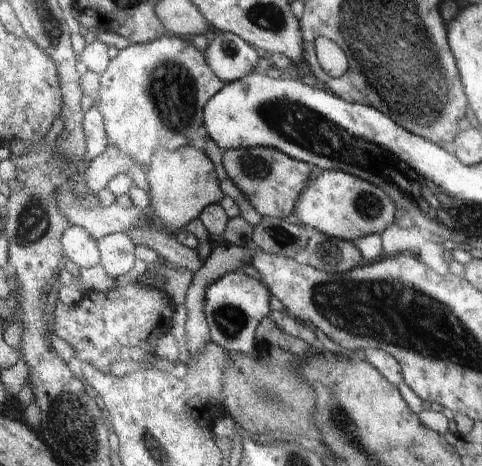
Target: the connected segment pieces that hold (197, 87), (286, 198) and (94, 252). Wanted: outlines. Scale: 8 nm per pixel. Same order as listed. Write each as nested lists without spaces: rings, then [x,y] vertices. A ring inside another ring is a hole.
[[[166,33],[159,39],[153,40],[151,43],[132,43],[124,49],[118,51],[118,55],[113,60],[109,60],[108,66],[104,71],[104,74],[100,79],[99,89],[99,111],[101,112],[103,121],[105,122],[105,131],[107,132],[107,141],[114,145],[123,155],[126,155],[134,165],[140,167],[146,180],[148,180],[148,173],[151,170],[153,164],[153,157],[160,151],[174,152],[180,147],[188,146],[190,140],[194,138],[194,134],[200,130],[200,126],[203,124],[203,110],[205,104],[214,96],[224,85],[211,69],[211,66],[206,60],[204,51],[198,50],[191,43],[191,39],[183,38],[176,35]]]
[[[268,147],[226,149],[223,152],[227,177],[241,188],[254,210],[261,216],[293,219],[295,204],[301,192],[310,182],[310,166],[305,162],[286,156],[283,152]]]
[[[80,225],[67,228],[63,236],[63,247],[68,258],[80,269],[96,266],[102,258],[101,254],[98,254],[99,246],[96,246],[96,240]]]

